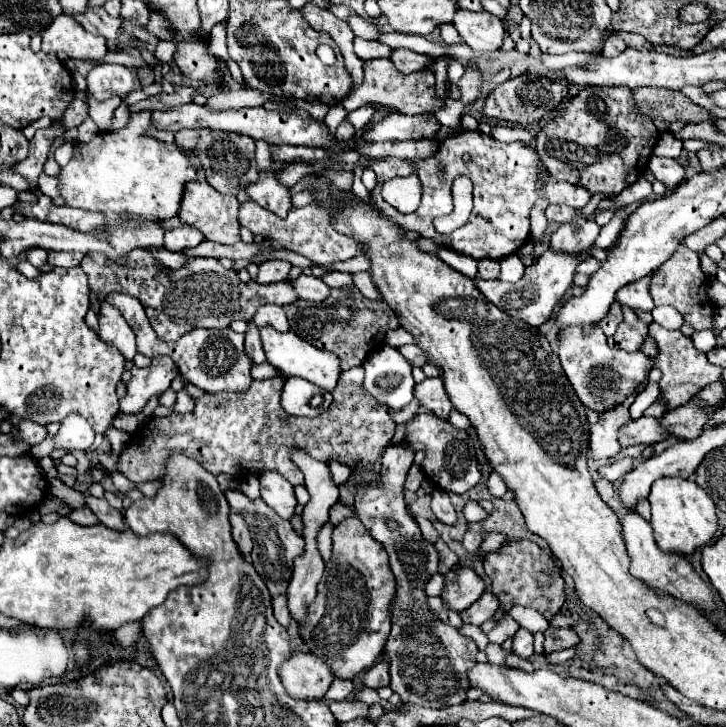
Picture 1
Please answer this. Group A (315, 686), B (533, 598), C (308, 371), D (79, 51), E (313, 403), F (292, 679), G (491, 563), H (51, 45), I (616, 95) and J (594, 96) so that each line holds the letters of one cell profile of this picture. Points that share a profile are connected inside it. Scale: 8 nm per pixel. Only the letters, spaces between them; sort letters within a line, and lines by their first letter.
A F
B G
C
D H
E
I J

